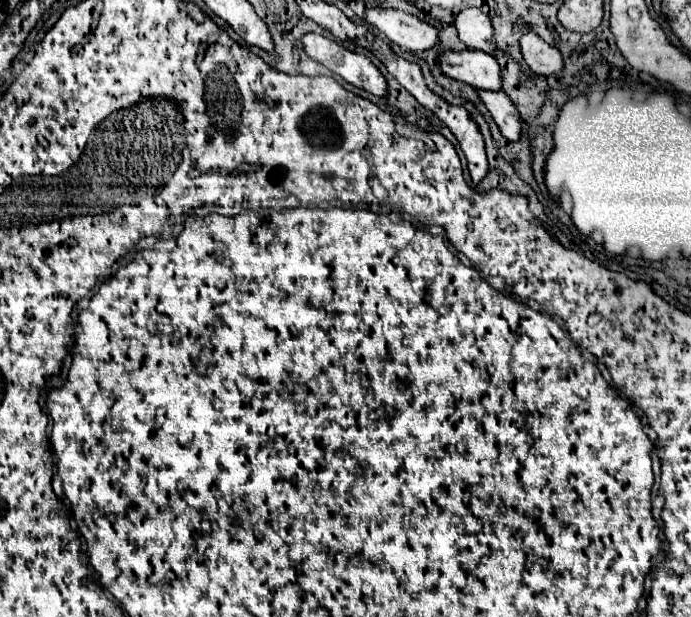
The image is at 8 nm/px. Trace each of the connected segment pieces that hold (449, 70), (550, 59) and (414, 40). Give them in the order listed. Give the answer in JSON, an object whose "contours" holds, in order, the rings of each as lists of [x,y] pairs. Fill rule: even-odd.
{"contours":[[[[447,50],[439,56],[439,68],[447,78],[465,82],[473,88],[501,90],[499,64],[487,52],[479,50]]],[[[535,32],[523,34],[523,38],[521,38],[521,54],[523,54],[523,60],[527,62],[527,66],[535,74],[549,76],[549,74],[557,74],[559,70],[563,70],[561,52],[555,50],[555,46],[541,40]]],[[[369,8],[363,14],[363,20],[375,26],[377,30],[381,30],[391,42],[395,42],[397,46],[409,52],[429,50],[439,44],[437,28],[401,10]]]]}

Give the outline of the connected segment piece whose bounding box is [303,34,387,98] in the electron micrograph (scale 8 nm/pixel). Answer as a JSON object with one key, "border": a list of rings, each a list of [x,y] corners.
{"border":[[[305,34],[303,36],[305,52],[311,60],[323,64],[331,72],[339,74],[349,84],[363,88],[365,92],[385,98],[387,96],[387,80],[385,76],[365,58],[363,54],[349,52],[339,42],[319,36],[319,34]]]}

